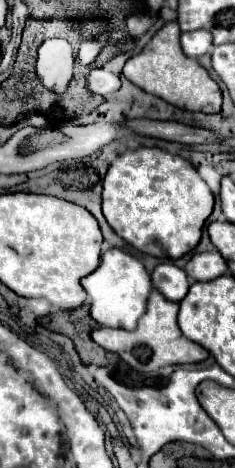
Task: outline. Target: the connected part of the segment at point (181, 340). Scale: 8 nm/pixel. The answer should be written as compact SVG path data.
M152 290L148 298L148 310L144 318L140 318L136 330L114 330L114 328L98 328L92 332L92 340L100 344L108 352L116 352L128 366L136 372L152 372L168 364L188 364L202 362L210 354L202 346L196 346L188 340L178 328L178 304L168 302L158 290Z

